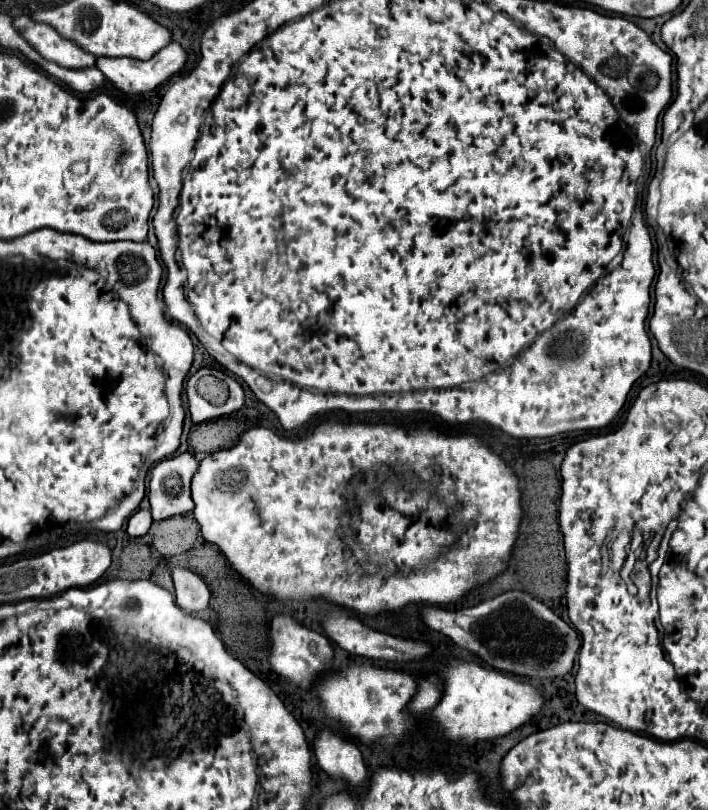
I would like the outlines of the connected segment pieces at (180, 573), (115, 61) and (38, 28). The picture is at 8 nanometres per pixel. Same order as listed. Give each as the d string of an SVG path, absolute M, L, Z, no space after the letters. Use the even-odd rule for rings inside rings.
M173 566L171 578L175 584L175 592L177 592L177 604L185 612L195 614L195 612L205 610L209 606L211 594L209 594L209 588L199 574L195 574L183 566Z
M169 42L149 60L135 58L97 58L97 68L105 74L113 86L127 94L149 92L169 76L179 72L187 60L187 54L177 42Z
M19 16L15 18L15 28L19 28L25 40L29 40L29 44L47 60L55 60L65 68L87 68L95 64L93 54L85 52L79 44L71 44L71 40L63 38L49 24L35 22L31 16Z

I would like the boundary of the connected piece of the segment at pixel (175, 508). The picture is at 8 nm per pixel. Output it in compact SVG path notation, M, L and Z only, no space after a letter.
M183 452L157 462L149 480L149 502L153 520L165 520L193 510L189 482L197 470L197 460Z

